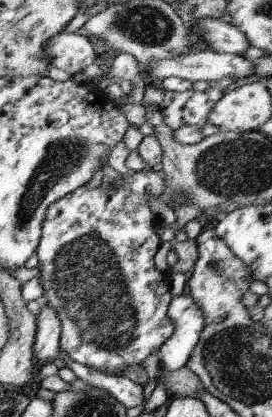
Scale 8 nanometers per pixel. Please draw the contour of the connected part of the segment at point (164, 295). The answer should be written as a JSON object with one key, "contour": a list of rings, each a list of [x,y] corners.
{"contour":[[[140,170],[133,175],[123,175],[116,185],[99,185],[94,189],[85,189],[84,186],[76,188],[54,203],[51,203],[46,208],[44,219],[41,225],[41,236],[39,237],[36,253],[37,253],[37,268],[39,271],[38,277],[43,287],[42,300],[54,309],[60,324],[59,333],[59,349],[62,350],[68,358],[77,364],[89,367],[93,370],[99,370],[100,372],[114,373],[118,375],[118,372],[125,370],[128,366],[138,366],[143,359],[153,353],[158,354],[158,351],[170,337],[173,332],[173,322],[168,317],[167,307],[171,300],[170,293],[170,277],[169,273],[162,273],[154,269],[154,262],[152,257],[156,251],[160,242],[164,238],[164,230],[159,227],[159,224],[155,221],[152,213],[148,209],[147,199],[148,195],[152,198],[157,198],[163,188],[163,175],[160,170]]]}

